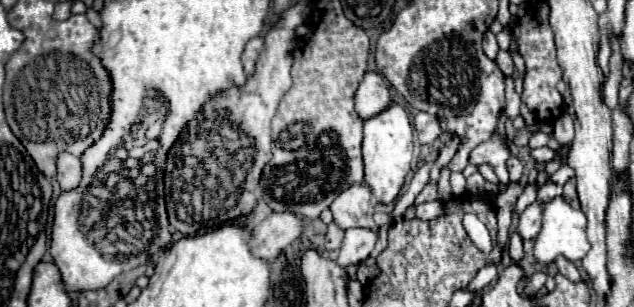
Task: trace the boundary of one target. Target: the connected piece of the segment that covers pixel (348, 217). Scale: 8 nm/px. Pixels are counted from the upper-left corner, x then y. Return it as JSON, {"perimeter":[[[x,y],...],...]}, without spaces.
{"perimeter":[[[366,184],[350,186],[338,194],[338,198],[330,206],[334,214],[334,222],[342,228],[354,228],[354,226],[366,226],[366,228],[378,228],[374,222],[374,198],[372,190]]]}

